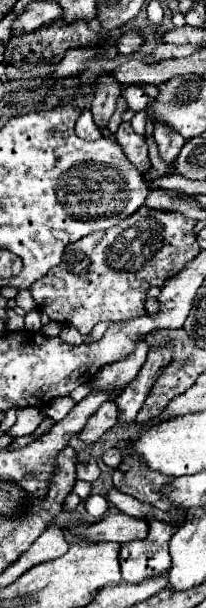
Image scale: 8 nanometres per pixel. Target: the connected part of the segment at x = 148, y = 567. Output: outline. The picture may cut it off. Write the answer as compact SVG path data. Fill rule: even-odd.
M152 517L146 521L150 525L148 537L120 547L120 567L122 579L126 583L138 583L146 577L156 577L158 573L166 573L170 569L168 541L172 537L172 525Z

